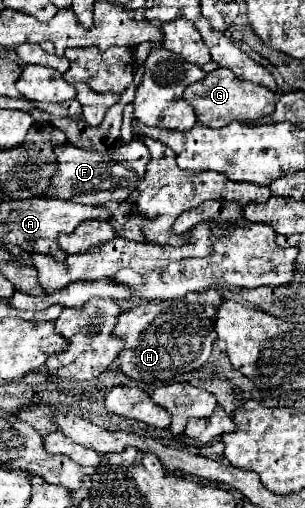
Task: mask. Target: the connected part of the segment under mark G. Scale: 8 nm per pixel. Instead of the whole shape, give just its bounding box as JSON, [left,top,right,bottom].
[184,68,276,128]

